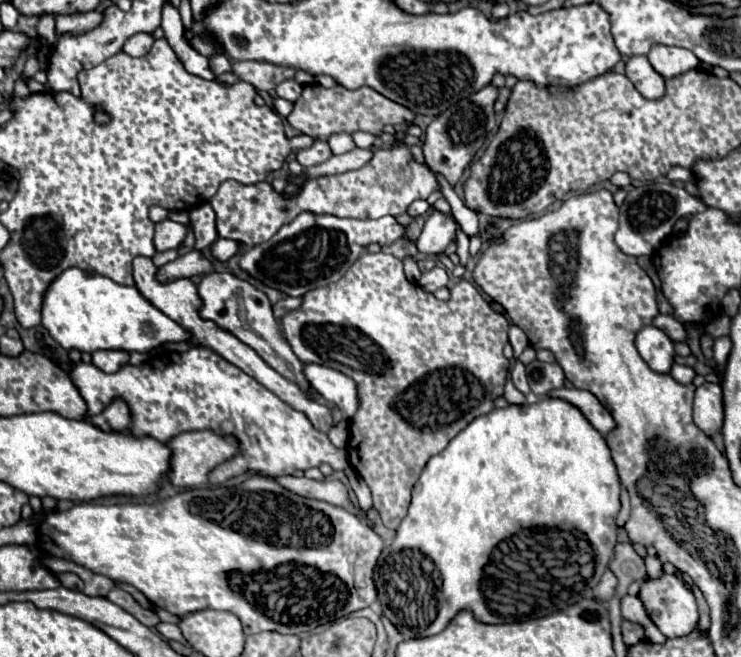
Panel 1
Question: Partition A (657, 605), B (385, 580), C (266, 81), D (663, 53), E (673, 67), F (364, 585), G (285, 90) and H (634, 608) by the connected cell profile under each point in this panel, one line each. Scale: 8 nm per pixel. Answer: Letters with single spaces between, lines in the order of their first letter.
A
B
C
D E
F
G
H

